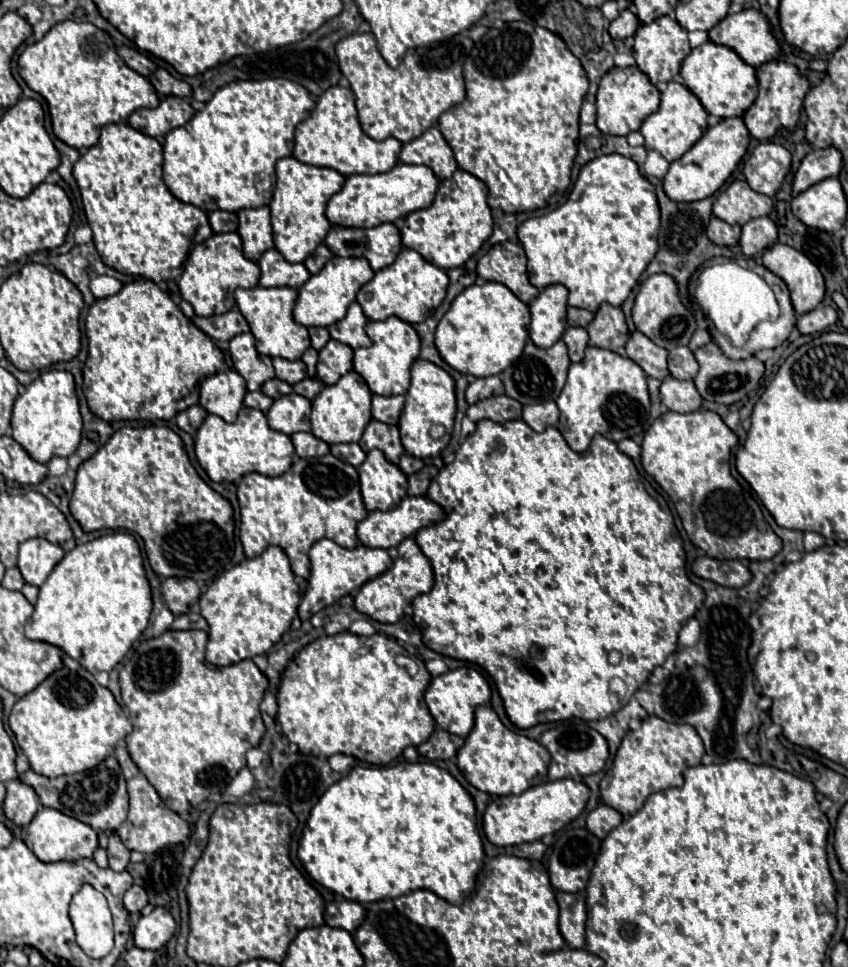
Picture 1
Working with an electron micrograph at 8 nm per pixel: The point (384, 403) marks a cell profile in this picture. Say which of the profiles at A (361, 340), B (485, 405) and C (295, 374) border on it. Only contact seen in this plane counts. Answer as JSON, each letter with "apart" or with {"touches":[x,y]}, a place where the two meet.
{"A":"apart","B":"apart","C":"apart"}

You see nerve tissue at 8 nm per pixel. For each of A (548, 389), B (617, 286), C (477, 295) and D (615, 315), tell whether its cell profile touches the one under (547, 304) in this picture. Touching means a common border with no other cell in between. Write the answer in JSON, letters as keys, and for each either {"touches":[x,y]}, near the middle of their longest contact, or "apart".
{"A":{"touches":[541,346]},"B":{"touches":[563,286]},"C":{"touches":[530,321]},"D":"apart"}

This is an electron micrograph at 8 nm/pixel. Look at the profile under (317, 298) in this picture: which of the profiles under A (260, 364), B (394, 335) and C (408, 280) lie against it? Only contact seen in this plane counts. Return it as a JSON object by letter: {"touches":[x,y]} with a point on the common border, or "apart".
{"A":"apart","B":"apart","C":{"touches":[363,285]}}

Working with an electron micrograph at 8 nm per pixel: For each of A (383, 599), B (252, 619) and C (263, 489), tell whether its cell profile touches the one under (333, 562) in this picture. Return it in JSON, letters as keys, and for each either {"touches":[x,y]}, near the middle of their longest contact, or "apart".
{"A":{"touches":[374,577]},"B":{"touches":[298,604]},"C":{"touches":[331,540]}}

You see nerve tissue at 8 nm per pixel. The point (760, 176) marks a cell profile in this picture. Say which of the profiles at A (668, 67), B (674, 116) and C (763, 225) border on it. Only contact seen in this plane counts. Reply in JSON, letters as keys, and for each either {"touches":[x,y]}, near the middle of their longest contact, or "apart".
{"A":"apart","B":"apart","C":"apart"}

